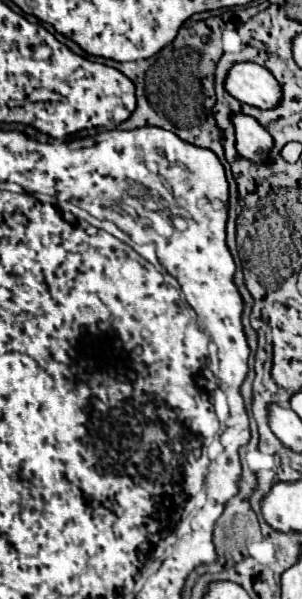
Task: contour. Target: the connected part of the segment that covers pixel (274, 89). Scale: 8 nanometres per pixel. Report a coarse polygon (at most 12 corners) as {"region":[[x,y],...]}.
{"region":[[254,62],[234,64],[226,90],[260,110],[282,102],[272,72]]}

